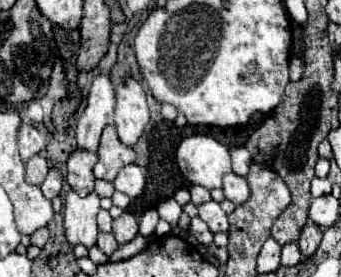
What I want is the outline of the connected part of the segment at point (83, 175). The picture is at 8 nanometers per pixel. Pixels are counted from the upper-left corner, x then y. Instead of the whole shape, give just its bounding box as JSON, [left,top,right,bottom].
[65,150,97,196]

